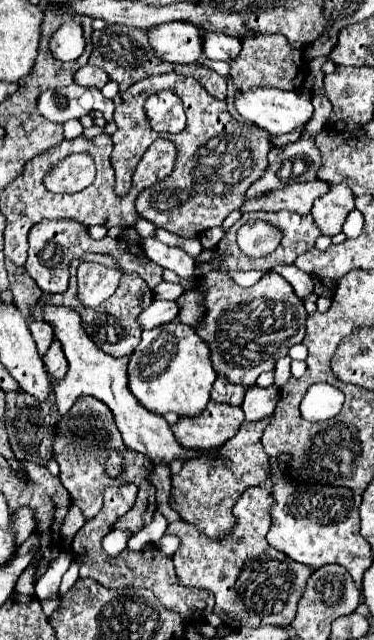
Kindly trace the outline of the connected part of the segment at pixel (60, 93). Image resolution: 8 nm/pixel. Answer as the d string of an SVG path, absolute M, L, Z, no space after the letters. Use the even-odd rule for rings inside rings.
M77 83L51 91L47 89L39 95L37 101L37 111L59 125L67 123L69 119L81 119L83 115L89 115L95 109L101 111L107 121L113 121L113 101L103 97L99 89L81 87Z

